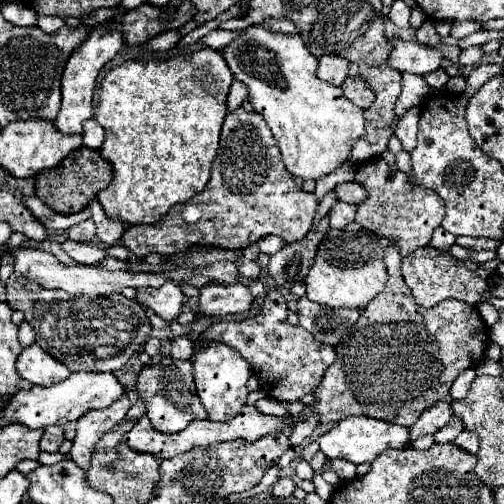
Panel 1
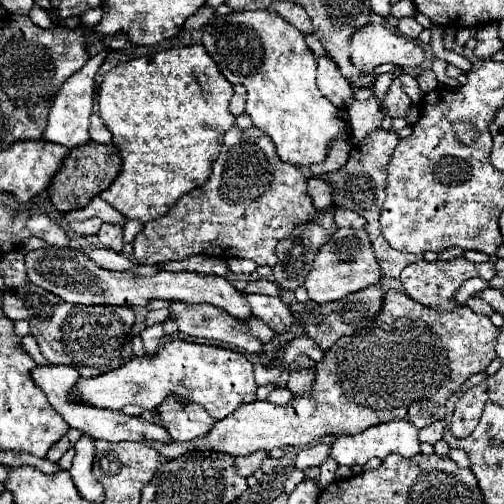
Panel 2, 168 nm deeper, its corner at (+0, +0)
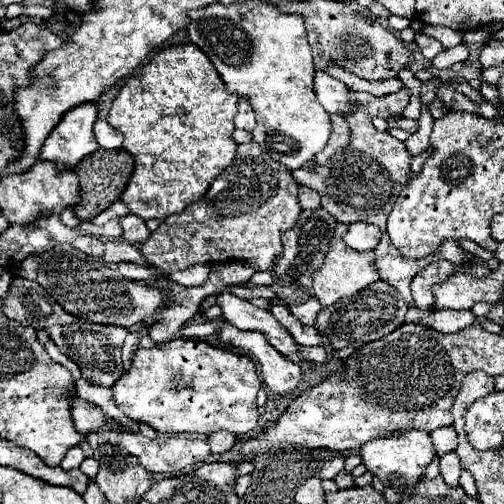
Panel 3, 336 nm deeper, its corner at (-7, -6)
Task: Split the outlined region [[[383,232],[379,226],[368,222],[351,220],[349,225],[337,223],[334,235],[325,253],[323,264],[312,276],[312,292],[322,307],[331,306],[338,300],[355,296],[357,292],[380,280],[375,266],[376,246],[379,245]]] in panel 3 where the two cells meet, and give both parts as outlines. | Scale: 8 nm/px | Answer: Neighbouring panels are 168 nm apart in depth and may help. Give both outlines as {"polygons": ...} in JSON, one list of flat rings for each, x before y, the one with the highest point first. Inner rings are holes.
{"polygons":[[[351,220,343,241,355,251,374,250,379,245,383,232,379,226,368,222]],[[337,223,334,235,325,253,323,264,316,269,312,276,312,292,318,304,322,307,331,306,338,300,347,299,348,296,355,296,357,292,370,286,373,282,380,280,379,273,375,266,374,250,355,251,347,247,343,236,347,233,348,225]]]}

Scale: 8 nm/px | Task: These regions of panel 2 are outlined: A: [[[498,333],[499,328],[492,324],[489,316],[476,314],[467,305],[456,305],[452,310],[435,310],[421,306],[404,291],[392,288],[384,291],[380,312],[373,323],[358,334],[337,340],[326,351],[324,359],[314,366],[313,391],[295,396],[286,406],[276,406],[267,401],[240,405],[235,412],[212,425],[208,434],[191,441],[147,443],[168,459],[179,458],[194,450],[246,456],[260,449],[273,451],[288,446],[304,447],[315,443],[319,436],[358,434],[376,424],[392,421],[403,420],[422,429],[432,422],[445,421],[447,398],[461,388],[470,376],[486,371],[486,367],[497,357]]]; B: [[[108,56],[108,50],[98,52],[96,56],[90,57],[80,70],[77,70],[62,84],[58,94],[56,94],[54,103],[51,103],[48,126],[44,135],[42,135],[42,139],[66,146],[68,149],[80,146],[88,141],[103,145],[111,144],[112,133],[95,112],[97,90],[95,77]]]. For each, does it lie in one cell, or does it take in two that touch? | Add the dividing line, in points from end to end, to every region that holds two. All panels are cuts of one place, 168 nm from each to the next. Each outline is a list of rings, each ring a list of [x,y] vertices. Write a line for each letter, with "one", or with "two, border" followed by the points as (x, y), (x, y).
A: one
B: two, border (94, 111), (88, 119), (88, 135), (91, 140)

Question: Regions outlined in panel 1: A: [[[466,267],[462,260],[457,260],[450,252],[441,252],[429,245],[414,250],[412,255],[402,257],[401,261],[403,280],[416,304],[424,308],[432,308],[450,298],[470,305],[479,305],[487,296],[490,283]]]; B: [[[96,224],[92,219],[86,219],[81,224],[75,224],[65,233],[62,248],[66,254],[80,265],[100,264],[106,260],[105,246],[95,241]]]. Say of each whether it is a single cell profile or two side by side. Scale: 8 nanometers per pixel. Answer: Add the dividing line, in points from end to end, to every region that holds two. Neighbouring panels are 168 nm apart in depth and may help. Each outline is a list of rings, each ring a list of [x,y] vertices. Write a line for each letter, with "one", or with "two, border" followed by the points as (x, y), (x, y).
A: one
B: two, border (65, 238), (78, 242), (95, 242)

